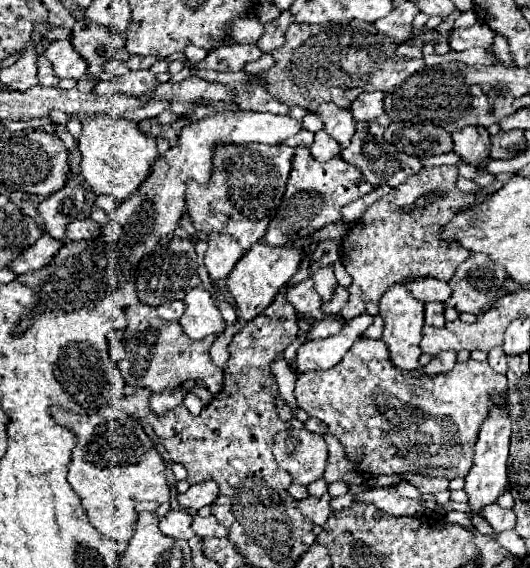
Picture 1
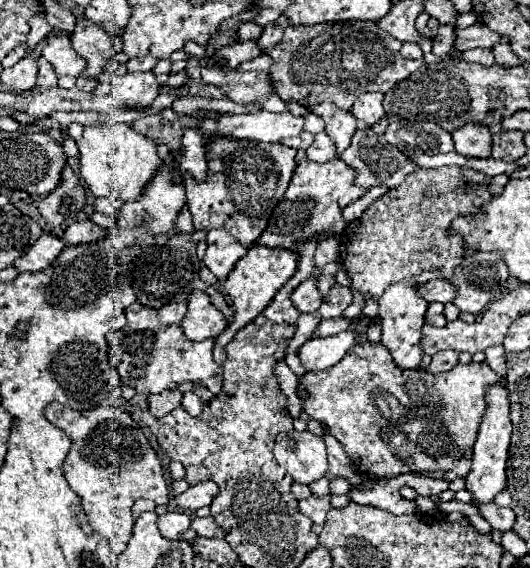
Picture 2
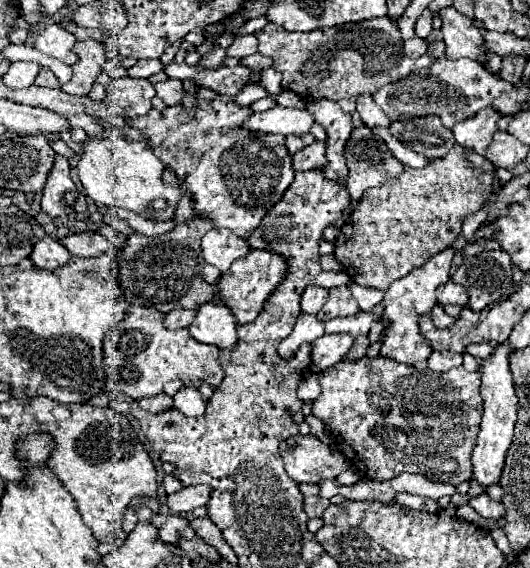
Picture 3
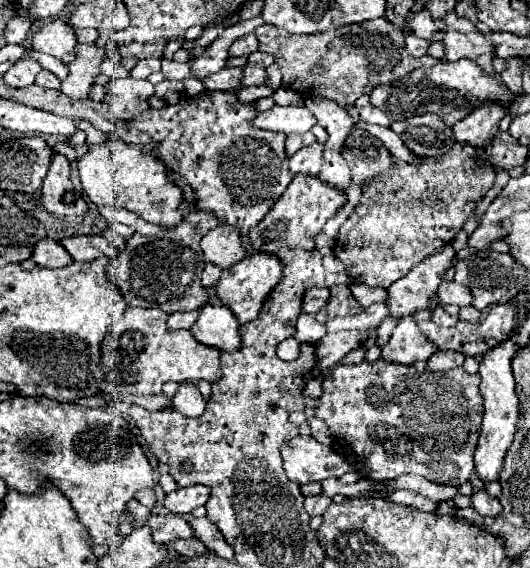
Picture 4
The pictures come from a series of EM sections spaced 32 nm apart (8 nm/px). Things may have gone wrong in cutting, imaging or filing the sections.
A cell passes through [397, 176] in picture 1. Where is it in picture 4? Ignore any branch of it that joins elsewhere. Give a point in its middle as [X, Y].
[366, 155]

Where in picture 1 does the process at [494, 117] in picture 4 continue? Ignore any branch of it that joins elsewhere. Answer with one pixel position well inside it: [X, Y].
[472, 146]

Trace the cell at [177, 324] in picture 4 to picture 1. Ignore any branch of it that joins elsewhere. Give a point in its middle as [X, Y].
[170, 311]

